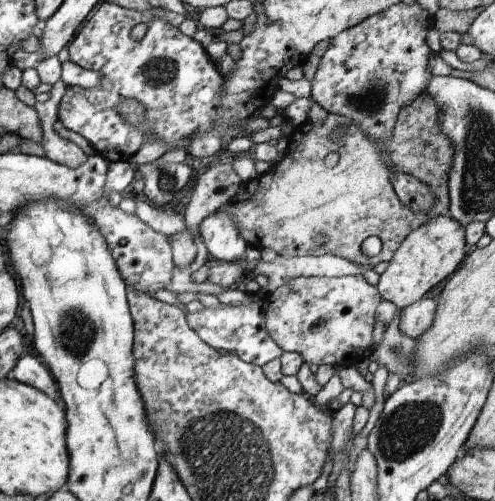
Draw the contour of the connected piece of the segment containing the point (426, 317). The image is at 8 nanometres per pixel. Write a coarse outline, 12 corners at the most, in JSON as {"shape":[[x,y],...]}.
{"shape":[[423,298],[401,311],[399,328],[421,337],[433,325],[437,301]]}

